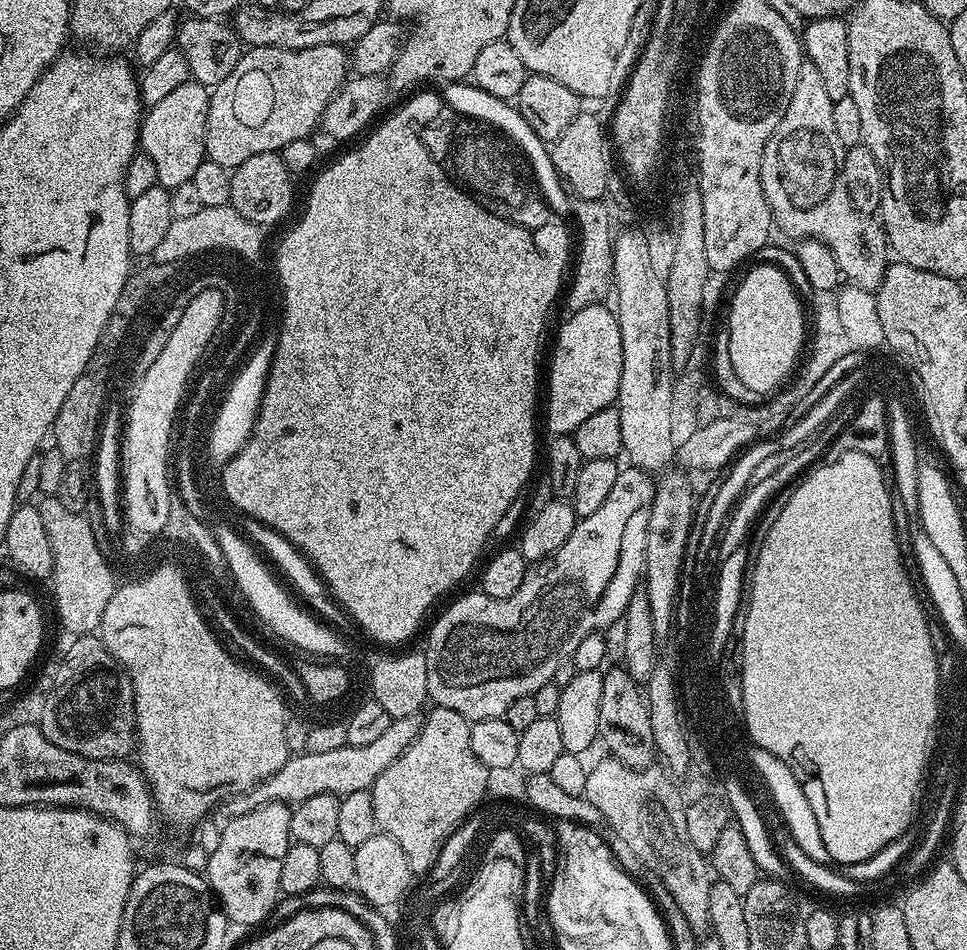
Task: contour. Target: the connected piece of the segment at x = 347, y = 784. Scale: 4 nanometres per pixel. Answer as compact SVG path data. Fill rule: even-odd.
M419 715L398 716L393 719L390 726L386 726L386 730L375 742L370 742L367 746L345 744L338 750L325 750L323 754L305 751L300 755L289 755L282 770L263 780L252 791L235 797L231 801L233 808L231 811L241 816L260 804L269 804L275 800L295 806L306 798L314 798L314 794L335 794L342 797L354 790L371 789L378 774L382 774L382 770L386 770L386 766L390 766L390 762L398 759L414 742L414 738L420 733L421 723Z

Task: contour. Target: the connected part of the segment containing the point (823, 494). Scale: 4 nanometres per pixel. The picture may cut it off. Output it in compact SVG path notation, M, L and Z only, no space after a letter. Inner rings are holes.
M848 450L837 460L814 469L812 473L809 471L795 485L797 488L793 490L792 497L781 506L776 521L769 526L760 544L760 553L757 556L755 553L750 568L750 599L742 616L744 641L738 653L744 722L750 722L750 727L746 729L747 739L752 739L760 752L769 752L791 768L796 781L804 788L810 810L814 810L814 818L818 818L822 842L826 842L829 857L840 864L863 865L872 859L875 852L881 852L890 842L901 839L904 831L911 826L912 815L916 812L916 791L920 788L920 771L926 768L925 740L930 735L933 712L936 712L932 659L938 656L938 648L935 643L924 648L924 627L930 624L930 620L920 613L920 600L912 596L911 582L904 580L903 562L896 561L896 528L892 525L894 500L889 485L884 485L880 467L866 454Z

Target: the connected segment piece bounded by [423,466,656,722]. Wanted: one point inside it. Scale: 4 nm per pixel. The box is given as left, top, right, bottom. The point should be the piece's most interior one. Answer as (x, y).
(483, 653)

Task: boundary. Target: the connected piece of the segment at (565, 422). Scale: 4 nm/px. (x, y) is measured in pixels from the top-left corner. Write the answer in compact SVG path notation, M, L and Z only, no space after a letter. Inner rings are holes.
M603 303L591 304L585 308L577 308L571 313L572 317L565 322L560 328L560 333L556 336L556 345L552 348L552 369L548 372L548 432L557 436L566 436L575 433L578 426L582 426L582 422L586 422L586 418L590 418L590 414L598 414L598 410L603 408L611 408L616 403L616 395L620 389L620 375L622 374L622 336L618 330L618 322L616 321L615 311L611 307L605 306Z

